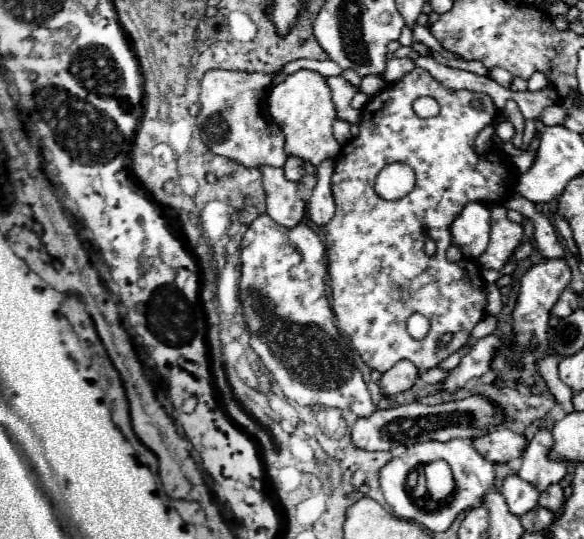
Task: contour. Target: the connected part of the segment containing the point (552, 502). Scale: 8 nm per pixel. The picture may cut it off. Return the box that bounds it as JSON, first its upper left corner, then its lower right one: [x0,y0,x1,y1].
[539,483,565,511]

